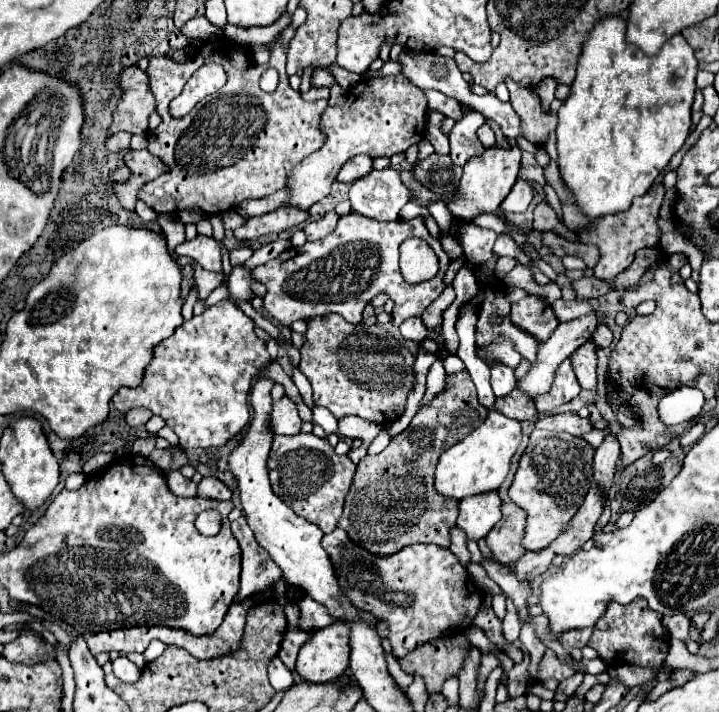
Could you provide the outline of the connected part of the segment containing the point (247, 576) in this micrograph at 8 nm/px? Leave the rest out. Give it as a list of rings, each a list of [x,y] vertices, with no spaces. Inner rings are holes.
[[[244,516],[232,522],[232,532],[242,550],[240,590],[236,594],[238,600],[264,592],[284,578],[282,570],[274,564],[274,560],[270,560],[270,554],[254,540],[254,534],[250,532],[250,526],[246,524]]]

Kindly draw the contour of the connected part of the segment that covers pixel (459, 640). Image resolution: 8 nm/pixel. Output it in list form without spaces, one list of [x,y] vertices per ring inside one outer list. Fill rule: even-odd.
[[[458,634],[434,640],[434,644],[422,644],[422,648],[416,648],[398,662],[408,674],[420,674],[426,682],[428,692],[438,692],[442,690],[442,684],[448,676],[458,674],[466,652],[468,640],[464,634]]]

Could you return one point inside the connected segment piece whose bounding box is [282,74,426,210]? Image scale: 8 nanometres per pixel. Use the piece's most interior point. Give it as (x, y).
(384, 115)

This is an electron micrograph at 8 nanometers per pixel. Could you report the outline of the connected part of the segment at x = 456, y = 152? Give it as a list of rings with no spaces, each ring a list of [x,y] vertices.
[[[468,112],[456,126],[450,130],[450,158],[456,166],[464,166],[470,158],[482,156],[486,148],[480,144],[476,130],[484,124],[484,118],[478,112]]]

